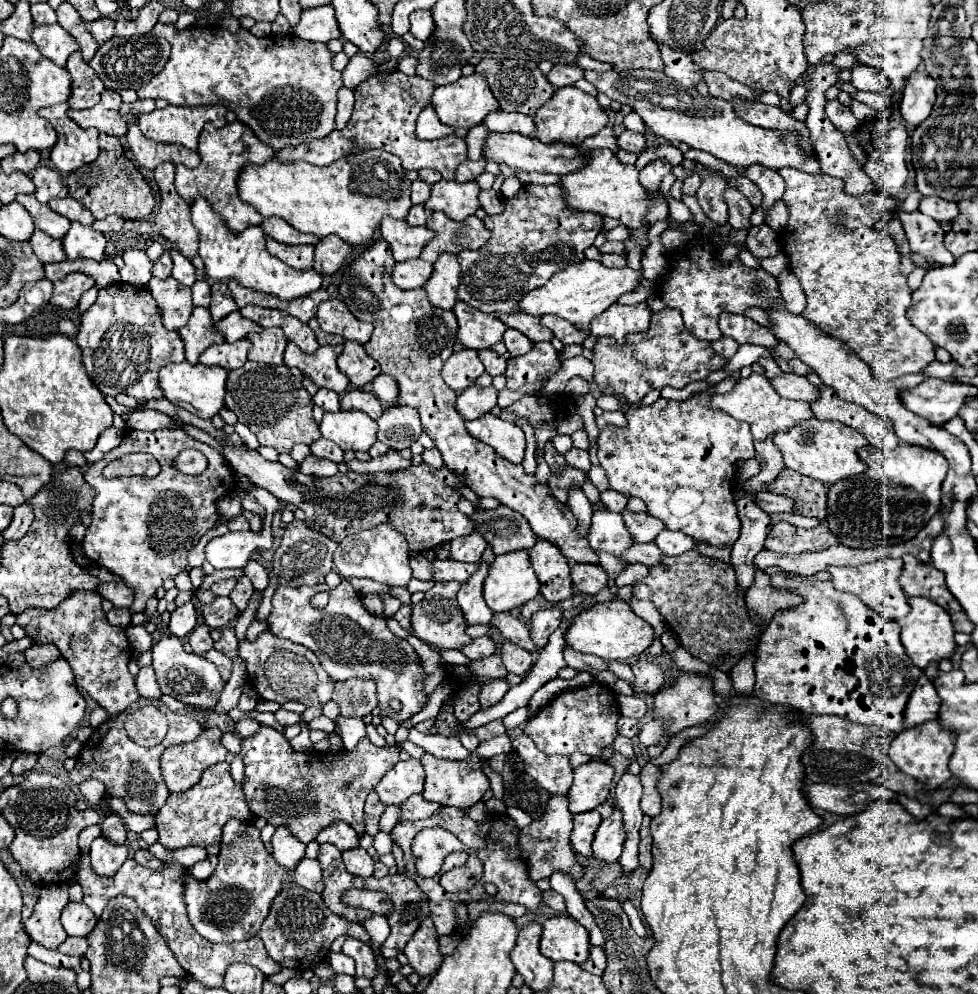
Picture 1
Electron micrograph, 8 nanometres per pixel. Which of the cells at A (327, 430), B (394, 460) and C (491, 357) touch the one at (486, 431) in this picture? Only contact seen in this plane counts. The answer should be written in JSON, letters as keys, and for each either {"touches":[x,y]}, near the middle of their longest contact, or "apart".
{"A":"apart","B":"apart","C":"apart"}

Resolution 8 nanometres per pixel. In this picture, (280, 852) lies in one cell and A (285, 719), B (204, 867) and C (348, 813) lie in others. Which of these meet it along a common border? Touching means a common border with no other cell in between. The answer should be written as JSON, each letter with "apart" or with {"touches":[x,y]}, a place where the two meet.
{"A":"apart","B":"apart","C":{"touches":[292,834]}}

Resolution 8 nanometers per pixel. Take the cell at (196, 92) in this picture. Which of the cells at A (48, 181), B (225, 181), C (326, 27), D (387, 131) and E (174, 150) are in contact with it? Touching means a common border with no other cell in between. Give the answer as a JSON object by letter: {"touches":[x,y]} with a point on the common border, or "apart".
{"A":"apart","B":{"touches":[255,134]},"C":{"touches":[308,40]},"D":{"touches":[306,141]},"E":"apart"}

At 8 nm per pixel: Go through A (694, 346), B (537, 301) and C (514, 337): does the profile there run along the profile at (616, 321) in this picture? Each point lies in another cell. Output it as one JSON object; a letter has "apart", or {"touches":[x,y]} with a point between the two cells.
{"A":{"touches":[629,334]},"B":{"touches":[601,313]},"C":"apart"}

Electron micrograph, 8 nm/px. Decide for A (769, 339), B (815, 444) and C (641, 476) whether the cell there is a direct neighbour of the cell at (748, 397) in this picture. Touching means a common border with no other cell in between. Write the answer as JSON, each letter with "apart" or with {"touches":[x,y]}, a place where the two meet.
{"A":"apart","B":{"touches":[792,427]},"C":{"touches":[732,417]}}

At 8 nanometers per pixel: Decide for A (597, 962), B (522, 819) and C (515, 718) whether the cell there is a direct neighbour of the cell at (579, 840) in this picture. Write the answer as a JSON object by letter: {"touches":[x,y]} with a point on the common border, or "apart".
{"A":"apart","B":"apart","C":"apart"}

